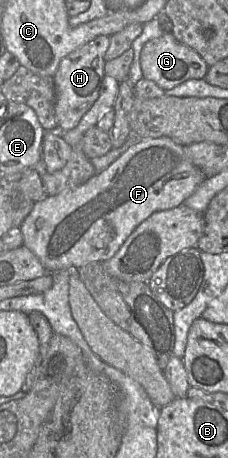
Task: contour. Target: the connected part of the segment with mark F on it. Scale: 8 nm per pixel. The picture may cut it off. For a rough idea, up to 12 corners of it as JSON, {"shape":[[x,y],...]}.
{"shape":[[138,139],[19,226],[48,273],[112,258],[206,179]]}

